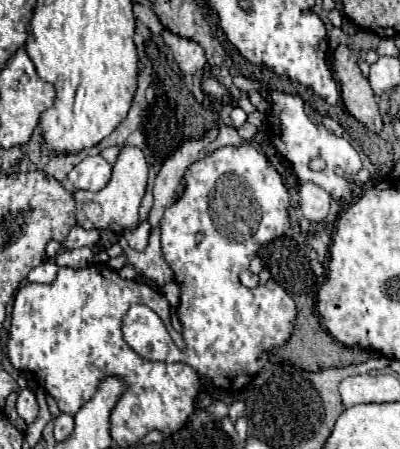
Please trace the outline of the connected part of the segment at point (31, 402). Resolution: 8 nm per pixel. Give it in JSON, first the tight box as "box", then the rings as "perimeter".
{"box":[17,388,39,424],"perimeter":[[[29,388],[21,390],[19,396],[17,396],[17,414],[19,414],[27,424],[31,424],[31,422],[37,418],[37,414],[39,414],[37,398],[35,398],[35,394],[33,394]]]}

